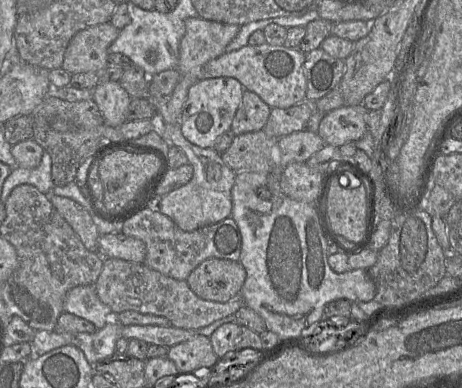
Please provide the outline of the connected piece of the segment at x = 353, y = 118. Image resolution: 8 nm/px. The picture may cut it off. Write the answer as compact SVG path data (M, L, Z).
M363 104L343 105L325 114L317 133L325 144L341 146L347 142L355 142L367 132L368 111Z

